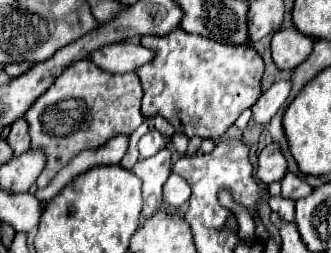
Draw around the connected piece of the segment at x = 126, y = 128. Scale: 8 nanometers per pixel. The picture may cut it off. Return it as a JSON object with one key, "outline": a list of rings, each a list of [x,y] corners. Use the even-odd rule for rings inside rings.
{"outline":[[[89,59],[71,63],[25,113],[31,149],[41,149],[47,157],[47,165],[37,177],[37,187],[45,187],[79,151],[95,149],[115,135],[131,135],[143,123],[141,97],[141,81],[133,71],[123,75],[107,73]]]}

